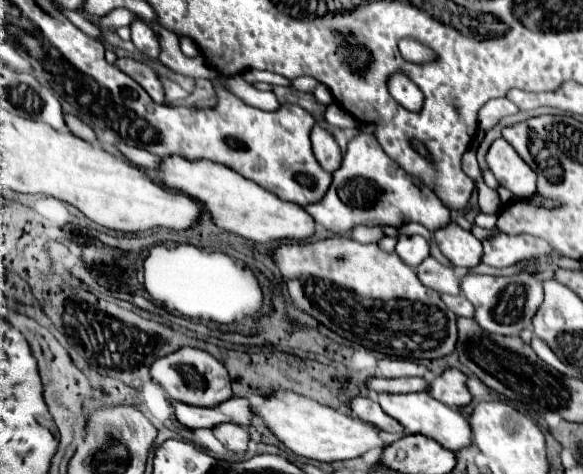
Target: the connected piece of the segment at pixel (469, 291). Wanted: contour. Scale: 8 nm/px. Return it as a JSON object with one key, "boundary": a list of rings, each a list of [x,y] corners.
{"boundary":[[[553,271],[543,273],[519,273],[513,277],[495,277],[495,275],[465,275],[461,279],[463,295],[475,307],[475,321],[487,333],[501,335],[519,335],[523,329],[531,327],[531,321],[543,303],[543,281],[547,281]]]}

